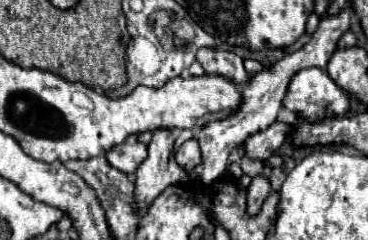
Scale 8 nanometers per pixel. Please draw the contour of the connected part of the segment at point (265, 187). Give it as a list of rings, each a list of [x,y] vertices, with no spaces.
[[[262,176],[252,178],[252,184],[248,188],[248,198],[246,198],[246,204],[248,204],[246,212],[248,212],[248,216],[256,216],[260,212],[260,208],[264,204],[264,200],[268,198],[268,194],[270,194],[268,178],[262,178]]]

